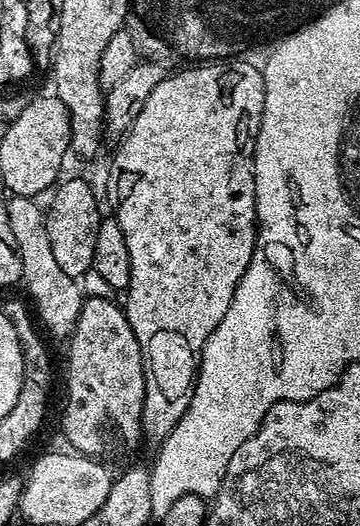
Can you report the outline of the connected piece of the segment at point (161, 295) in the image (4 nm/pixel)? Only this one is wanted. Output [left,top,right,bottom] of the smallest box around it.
[111,61,265,441]

